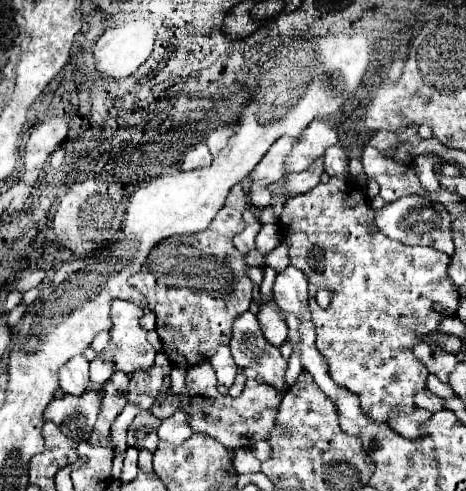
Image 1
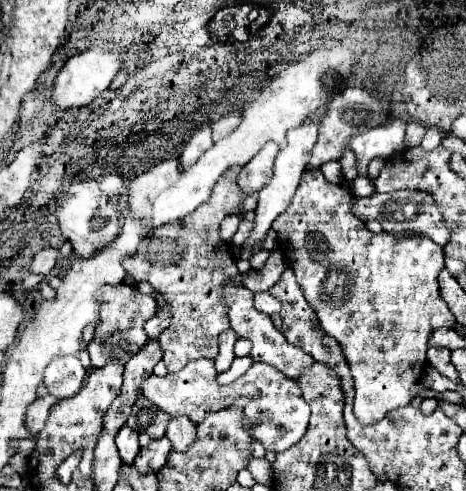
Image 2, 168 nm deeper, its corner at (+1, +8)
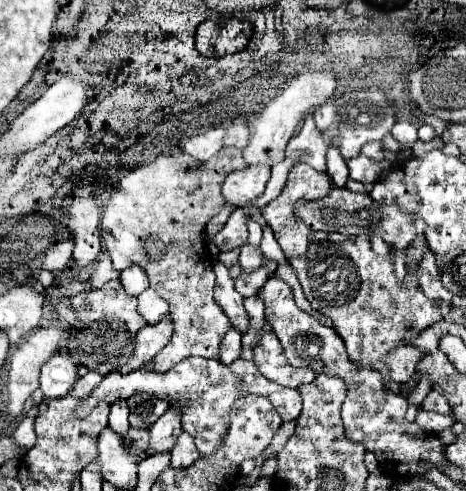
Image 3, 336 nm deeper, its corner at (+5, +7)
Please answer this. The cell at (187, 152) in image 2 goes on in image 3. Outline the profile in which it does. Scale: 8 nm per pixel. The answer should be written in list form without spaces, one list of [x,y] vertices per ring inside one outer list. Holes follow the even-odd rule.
[[[222,125],[206,129],[200,135],[186,137],[184,143],[182,143],[182,151],[192,155],[194,159],[206,161],[206,159],[216,155],[224,147],[224,135],[226,135],[226,129]]]

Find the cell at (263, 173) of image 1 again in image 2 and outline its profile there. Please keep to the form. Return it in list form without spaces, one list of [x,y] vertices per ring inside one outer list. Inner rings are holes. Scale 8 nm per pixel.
[[[270,142],[262,148],[262,152],[258,152],[258,156],[254,156],[254,160],[250,160],[240,176],[238,176],[238,186],[242,188],[244,194],[254,194],[258,190],[262,190],[270,176],[272,176],[272,164],[274,164],[274,158],[278,154],[278,144]]]

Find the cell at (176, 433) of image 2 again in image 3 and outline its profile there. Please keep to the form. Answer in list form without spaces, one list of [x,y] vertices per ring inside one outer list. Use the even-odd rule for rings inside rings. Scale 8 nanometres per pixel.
[[[180,433],[174,449],[172,449],[172,467],[176,469],[182,469],[182,467],[188,467],[192,465],[196,459],[200,457],[196,445],[194,445],[194,439],[188,435],[188,433]]]

